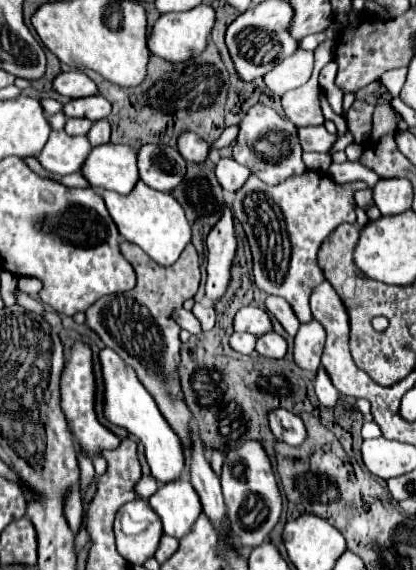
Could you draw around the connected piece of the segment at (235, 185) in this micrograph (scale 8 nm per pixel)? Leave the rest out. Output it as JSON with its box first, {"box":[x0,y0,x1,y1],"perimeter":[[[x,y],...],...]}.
{"box":[215,158,249,192],"perimeter":[[[219,158],[215,164],[215,174],[225,192],[239,190],[249,178],[249,170],[239,162],[235,162],[233,158]]]}

